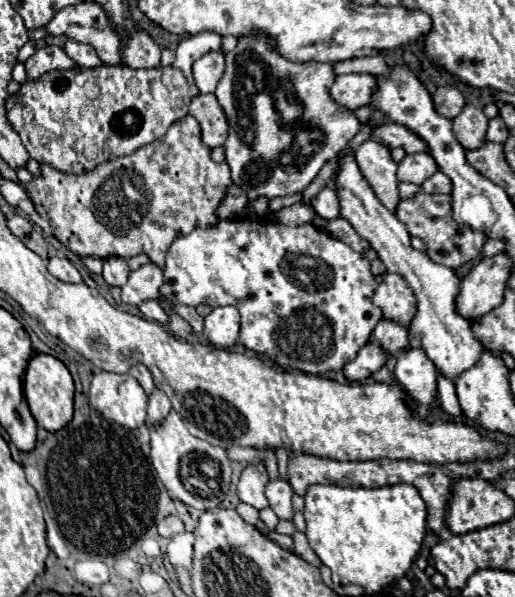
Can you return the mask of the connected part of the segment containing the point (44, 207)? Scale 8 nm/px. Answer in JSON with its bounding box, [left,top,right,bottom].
[25,116,231,264]

